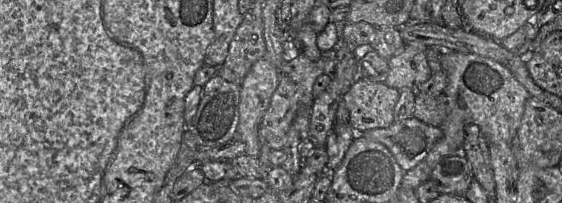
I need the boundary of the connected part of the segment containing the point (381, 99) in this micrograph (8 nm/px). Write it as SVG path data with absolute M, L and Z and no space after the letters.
M357 78L343 96L349 111L349 125L357 134L390 127L399 95L398 89L384 83Z

